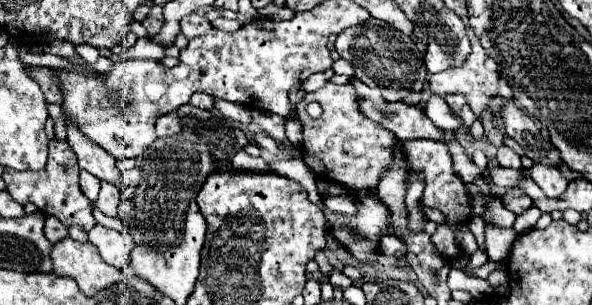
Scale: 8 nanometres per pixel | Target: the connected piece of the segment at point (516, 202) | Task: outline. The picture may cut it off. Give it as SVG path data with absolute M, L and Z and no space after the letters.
M509 190L505 196L503 196L503 206L507 208L507 210L511 210L513 214L523 214L525 210L529 210L531 208L531 198L529 196L525 196L521 190Z

